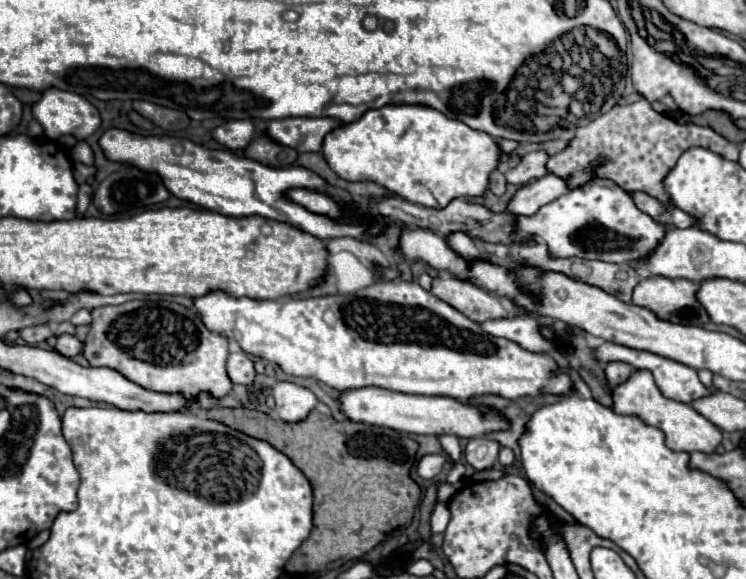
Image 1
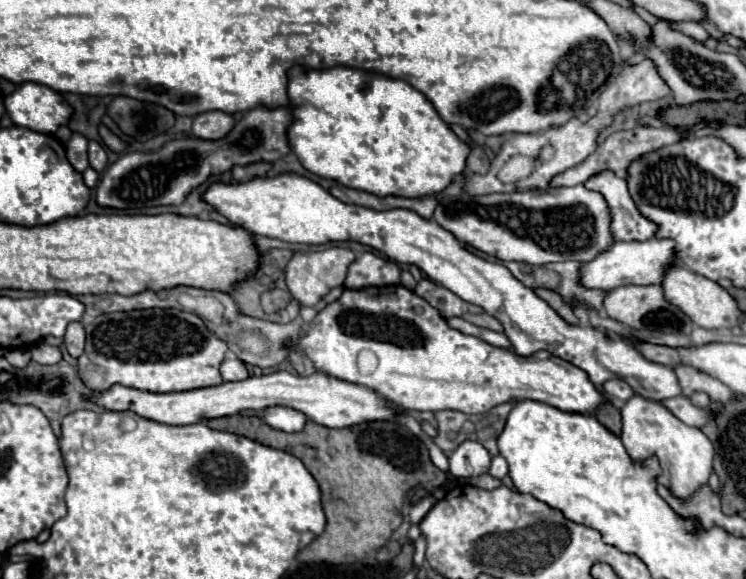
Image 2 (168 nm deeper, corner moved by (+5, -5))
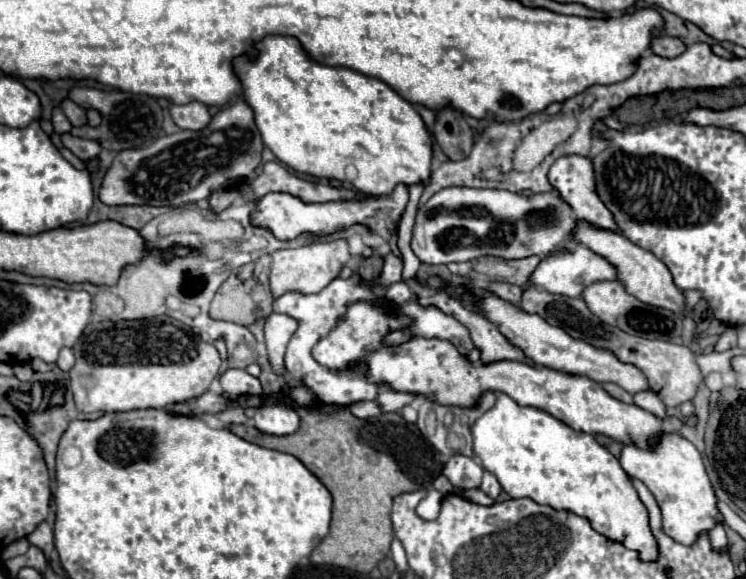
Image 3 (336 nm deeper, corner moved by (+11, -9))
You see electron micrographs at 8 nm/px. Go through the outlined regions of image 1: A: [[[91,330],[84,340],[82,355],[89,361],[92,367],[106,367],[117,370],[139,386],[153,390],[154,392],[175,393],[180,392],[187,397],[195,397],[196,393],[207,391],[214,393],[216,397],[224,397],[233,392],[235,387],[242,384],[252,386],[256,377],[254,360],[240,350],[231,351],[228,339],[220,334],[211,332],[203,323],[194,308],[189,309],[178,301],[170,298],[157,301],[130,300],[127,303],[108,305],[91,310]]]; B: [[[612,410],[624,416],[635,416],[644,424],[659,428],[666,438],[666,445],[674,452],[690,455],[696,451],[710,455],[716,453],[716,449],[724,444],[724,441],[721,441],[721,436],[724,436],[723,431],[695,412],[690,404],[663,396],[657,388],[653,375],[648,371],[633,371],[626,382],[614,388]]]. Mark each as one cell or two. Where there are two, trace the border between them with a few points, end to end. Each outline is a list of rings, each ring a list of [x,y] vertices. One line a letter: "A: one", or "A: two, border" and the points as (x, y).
A: two, border (231, 351), (226, 357), (225, 368), (228, 378), (235, 386)
B: one

